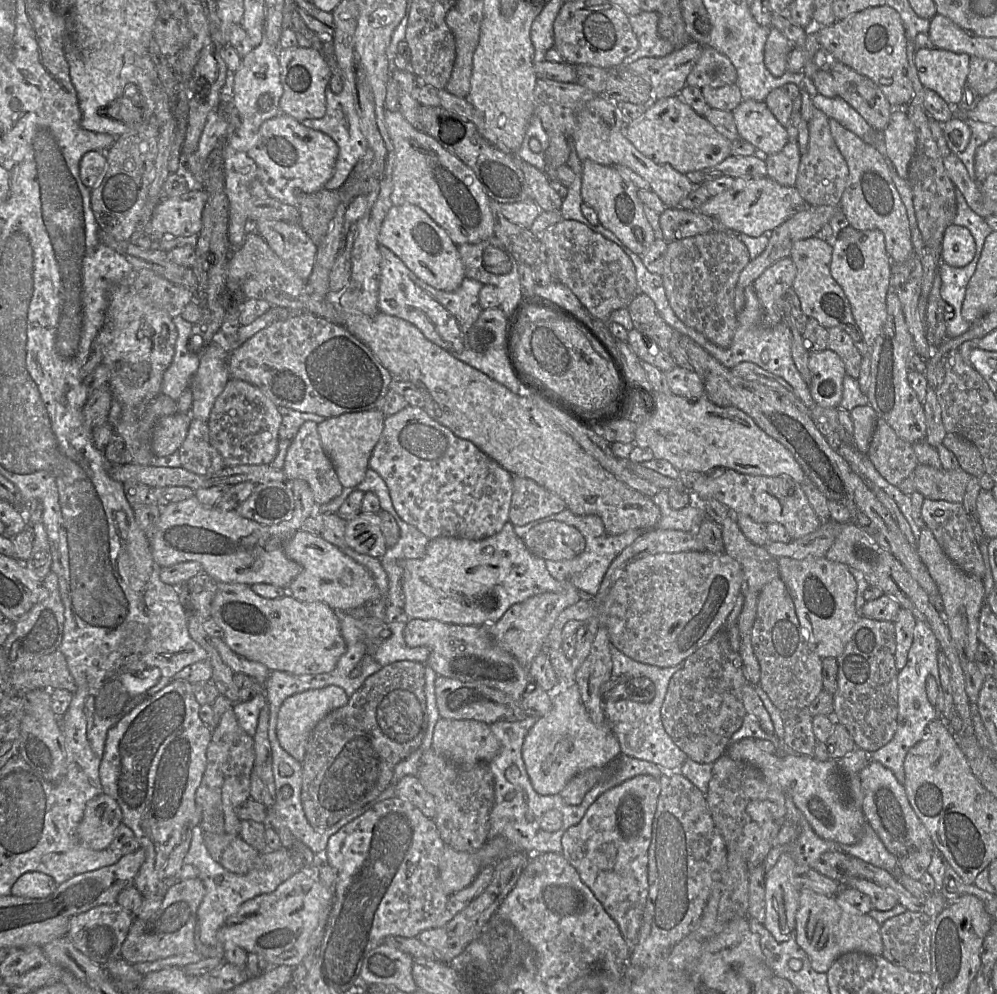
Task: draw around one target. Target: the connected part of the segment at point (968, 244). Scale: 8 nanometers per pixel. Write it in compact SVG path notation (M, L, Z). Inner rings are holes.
M954 222L950 224L944 233L942 244L942 262L953 267L964 267L974 258L976 242L971 232Z

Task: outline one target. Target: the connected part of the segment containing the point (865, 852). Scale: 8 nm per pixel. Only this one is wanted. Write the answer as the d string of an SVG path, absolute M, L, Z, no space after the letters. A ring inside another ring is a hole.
M867 823L861 839L853 845L840 845L840 850L849 856L859 858L875 867L886 870L898 879L902 875L899 859L892 855Z

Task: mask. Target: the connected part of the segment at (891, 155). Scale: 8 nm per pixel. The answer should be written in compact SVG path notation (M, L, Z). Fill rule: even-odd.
M905 108L893 109L889 124L882 134L889 160L898 175L907 180L917 135Z

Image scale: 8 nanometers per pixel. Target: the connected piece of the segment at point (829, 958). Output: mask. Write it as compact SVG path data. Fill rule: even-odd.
M800 890L795 939L808 955L812 968L819 973L827 973L833 962L848 952L869 955L882 955L883 952L880 924L874 918L842 905L835 896L812 890Z

